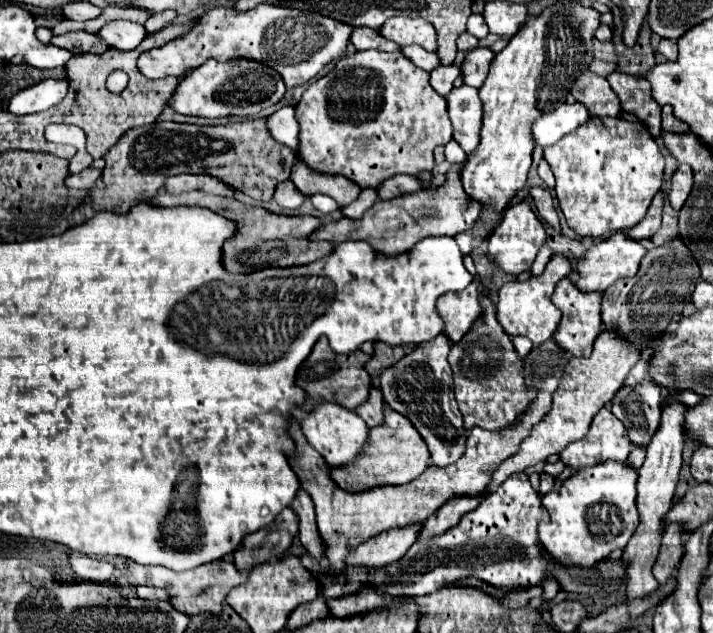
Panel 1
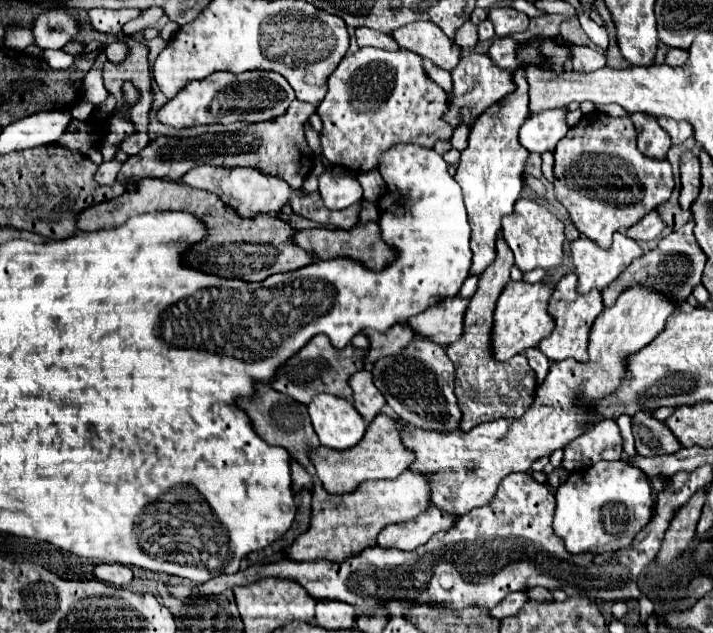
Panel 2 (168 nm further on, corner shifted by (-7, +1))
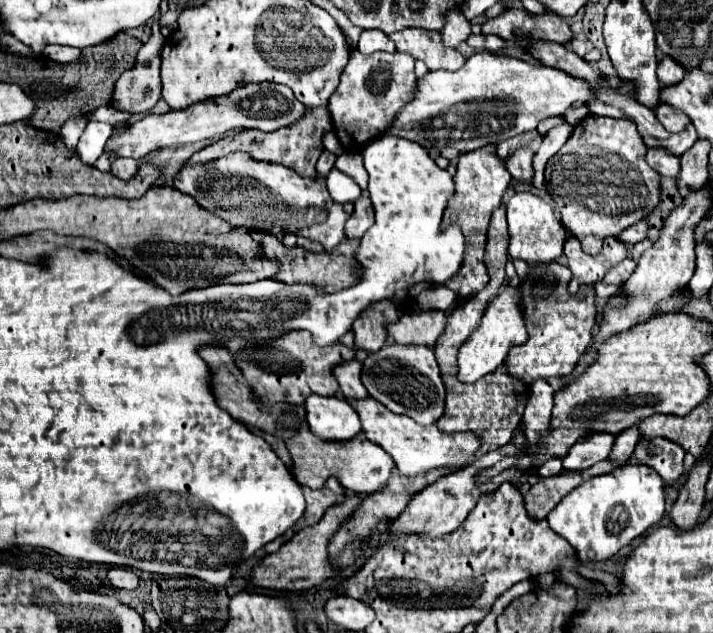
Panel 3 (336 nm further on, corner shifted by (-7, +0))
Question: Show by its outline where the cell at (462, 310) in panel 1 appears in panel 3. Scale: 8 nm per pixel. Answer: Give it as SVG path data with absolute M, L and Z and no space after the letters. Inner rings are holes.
M409 310L401 314L399 322L387 326L387 330L397 344L435 346L445 326L447 314L443 310Z

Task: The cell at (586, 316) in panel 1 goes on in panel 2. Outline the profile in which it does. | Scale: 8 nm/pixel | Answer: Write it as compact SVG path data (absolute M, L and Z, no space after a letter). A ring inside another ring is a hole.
M569 273L565 277L561 277L555 287L553 287L553 295L549 297L549 307L547 313L553 317L555 329L553 333L539 341L537 349L549 359L549 361L563 361L563 359L575 359L585 363L587 361L587 337L589 337L589 329L595 321L595 317L603 311L603 301L601 301L601 293L597 289L591 289L591 293L579 295L575 291L577 287L577 277L575 273Z

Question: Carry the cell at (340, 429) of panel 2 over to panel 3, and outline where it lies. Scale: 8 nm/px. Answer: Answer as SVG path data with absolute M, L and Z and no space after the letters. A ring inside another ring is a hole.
M311 394L305 402L307 422L315 436L327 442L351 440L361 432L359 416L353 406L339 396Z

